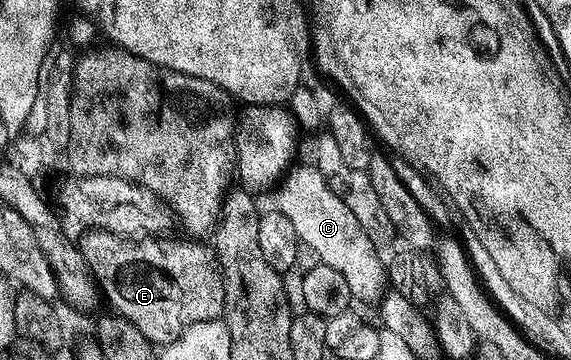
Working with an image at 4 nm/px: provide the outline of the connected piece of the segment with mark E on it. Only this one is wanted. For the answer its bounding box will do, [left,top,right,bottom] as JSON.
[80,228,226,344]

